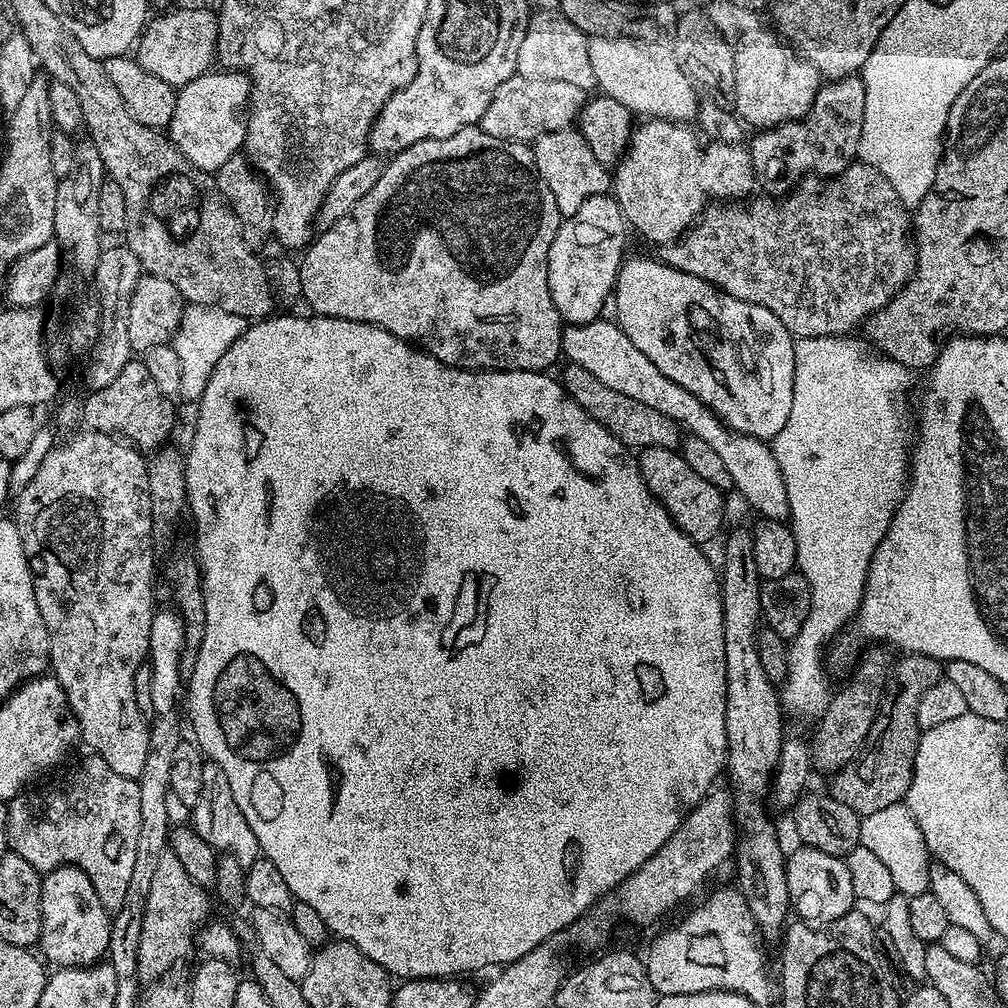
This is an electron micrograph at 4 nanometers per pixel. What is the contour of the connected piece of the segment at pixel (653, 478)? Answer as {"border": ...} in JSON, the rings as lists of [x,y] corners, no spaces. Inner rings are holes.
{"border":[[[645,448],[639,453],[638,463],[640,473],[650,490],[650,494],[659,503],[668,509],[670,518],[679,528],[682,529],[691,540],[697,544],[707,545],[707,540],[712,540],[716,536],[716,531],[724,524],[724,496],[717,485],[706,482],[686,466],[683,455],[679,451],[670,448]]]}

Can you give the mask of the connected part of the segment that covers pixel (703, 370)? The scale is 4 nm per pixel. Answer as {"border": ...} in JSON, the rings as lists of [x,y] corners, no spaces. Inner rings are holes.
{"border":[[[631,256],[621,263],[614,289],[614,320],[626,338],[630,338],[630,342],[634,342],[634,346],[638,346],[638,350],[642,350],[666,378],[678,382],[678,386],[690,390],[711,408],[727,428],[756,440],[771,441],[778,430],[786,426],[786,418],[790,418],[790,402],[794,402],[796,340],[792,333],[770,314],[770,310],[766,310],[766,306],[742,302],[720,291],[716,285],[672,268],[659,258]]]}

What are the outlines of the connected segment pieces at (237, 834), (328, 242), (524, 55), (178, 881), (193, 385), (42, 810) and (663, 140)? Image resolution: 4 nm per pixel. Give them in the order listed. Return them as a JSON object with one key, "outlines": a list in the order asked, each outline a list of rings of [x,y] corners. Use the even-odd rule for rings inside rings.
{"outlines":[[[[205,759],[202,766],[202,790],[198,793],[198,802],[191,809],[190,827],[217,853],[234,857],[245,870],[255,860],[261,859],[258,838],[254,838],[254,830],[250,830],[246,814],[242,814],[242,810],[238,810],[238,802],[234,802],[226,770],[209,759]]],[[[478,126],[471,128],[463,128],[458,130],[458,134],[450,134],[450,138],[442,138],[441,140],[423,140],[414,146],[410,146],[406,150],[395,153],[391,157],[392,160],[383,165],[378,182],[374,182],[370,192],[364,198],[359,200],[352,209],[348,211],[342,218],[338,218],[338,222],[334,222],[334,226],[323,229],[319,233],[320,237],[313,239],[307,245],[306,251],[303,253],[304,261],[299,261],[301,274],[301,292],[303,302],[312,307],[311,311],[317,316],[329,316],[330,318],[346,318],[350,322],[362,322],[363,324],[373,324],[382,330],[386,330],[390,334],[394,334],[400,340],[406,340],[413,345],[419,346],[429,356],[435,360],[440,360],[444,364],[449,364],[452,368],[463,368],[465,370],[491,370],[494,372],[544,372],[557,359],[562,356],[560,347],[560,338],[562,335],[562,321],[558,310],[554,306],[554,302],[550,298],[550,286],[548,285],[548,255],[550,254],[550,246],[554,242],[554,234],[558,234],[560,229],[560,221],[562,219],[558,210],[558,202],[554,202],[554,194],[550,194],[550,190],[544,184],[544,179],[538,174],[536,163],[534,162],[534,154],[531,147],[527,143],[519,140],[503,140],[502,138],[494,138],[490,134],[486,134]]],[[[538,14],[529,19],[527,32],[518,48],[516,73],[526,77],[546,78],[547,81],[567,82],[585,92],[596,88],[590,67],[588,38],[559,14]]],[[[171,850],[158,858],[154,879],[150,882],[150,898],[146,898],[146,914],[142,918],[142,942],[138,942],[138,976],[141,981],[151,982],[163,977],[178,960],[191,952],[192,946],[195,947],[192,929],[201,929],[209,919],[208,895],[190,878]]],[[[188,304],[180,315],[180,329],[172,337],[170,343],[177,351],[179,365],[182,366],[179,399],[199,401],[206,390],[206,382],[218,366],[218,358],[230,350],[230,346],[244,333],[246,321],[238,314],[226,314],[226,310],[207,308],[201,304]]],[[[87,755],[82,757],[77,764],[70,765],[65,770],[64,776],[54,777],[49,784],[37,783],[35,786],[29,786],[12,800],[7,801],[8,846],[11,851],[16,852],[22,858],[26,858],[26,862],[30,862],[30,866],[34,866],[34,870],[41,874],[53,872],[55,868],[65,868],[68,864],[75,864],[77,868],[84,871],[86,878],[90,878],[90,882],[94,882],[94,890],[98,890],[98,898],[105,910],[110,914],[115,914],[118,910],[122,910],[122,901],[126,899],[126,890],[130,886],[130,874],[134,871],[134,858],[138,855],[138,826],[142,822],[142,798],[138,798],[140,786],[137,781],[110,770],[110,766],[106,766],[106,762],[102,762],[100,756]]],[[[671,120],[643,121],[644,125],[633,131],[631,140],[619,164],[615,165],[610,176],[610,192],[616,197],[624,219],[633,229],[636,228],[648,240],[653,240],[656,246],[670,244],[683,236],[696,223],[701,212],[706,207],[706,193],[700,176],[702,166],[702,144],[696,141],[697,133],[691,132],[691,127]]]]}

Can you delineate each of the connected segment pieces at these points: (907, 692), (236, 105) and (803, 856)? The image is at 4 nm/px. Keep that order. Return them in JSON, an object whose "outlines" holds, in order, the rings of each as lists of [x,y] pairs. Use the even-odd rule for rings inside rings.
{"outlines":[[[[904,654],[899,658],[901,660],[897,664],[895,661],[891,665],[888,682],[884,686],[884,695],[880,698],[880,709],[875,722],[870,726],[870,734],[866,738],[862,750],[843,770],[831,777],[830,795],[832,799],[838,801],[839,804],[850,806],[850,810],[854,810],[862,818],[882,811],[888,806],[901,803],[907,797],[914,774],[914,758],[921,733],[916,717],[918,702],[922,699],[922,694],[926,694],[926,690],[930,690],[930,686],[934,686],[942,678],[942,664],[939,660],[915,654]]],[[[209,70],[203,72],[194,82],[186,82],[176,93],[174,114],[166,129],[169,140],[196,168],[215,174],[224,163],[230,162],[244,147],[244,134],[248,129],[246,109],[248,97],[252,94],[252,81],[242,72],[231,70]]],[[[796,846],[793,852],[787,853],[784,873],[788,887],[788,903],[797,921],[819,926],[834,922],[838,918],[842,918],[847,912],[853,911],[856,895],[854,894],[854,886],[850,886],[850,872],[846,870],[841,857],[822,854],[822,850],[817,848]]]]}

